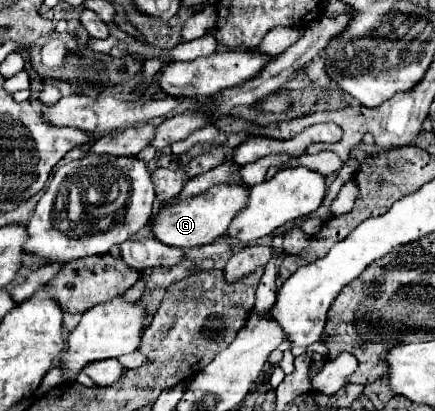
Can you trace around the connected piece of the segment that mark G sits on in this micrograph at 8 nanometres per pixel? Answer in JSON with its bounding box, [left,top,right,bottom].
[153,184,249,248]

